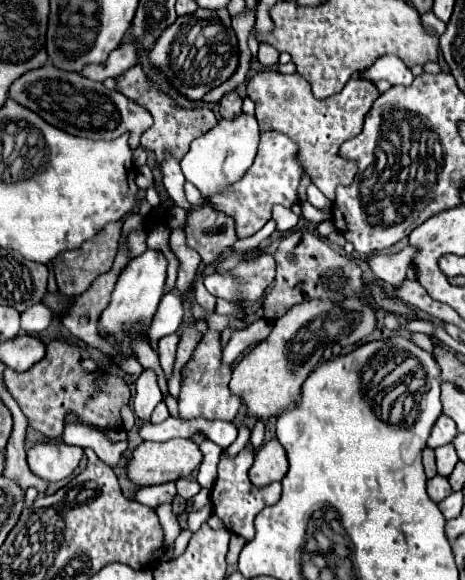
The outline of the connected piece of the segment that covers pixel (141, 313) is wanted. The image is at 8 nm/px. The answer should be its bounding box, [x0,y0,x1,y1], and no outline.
[98,249,168,401]

